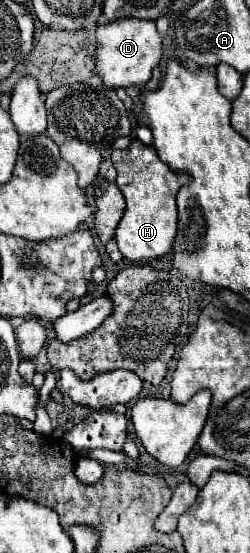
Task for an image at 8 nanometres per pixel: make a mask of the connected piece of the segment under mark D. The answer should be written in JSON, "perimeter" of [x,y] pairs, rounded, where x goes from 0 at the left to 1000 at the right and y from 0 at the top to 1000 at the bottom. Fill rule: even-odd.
{"perimeter":[[[492,33],[468,40],[388,47],[388,87],[380,87],[380,123],[372,134],[452,163],[508,156],[564,156],[596,148],[604,127],[644,112],[644,65],[612,36]]]}

